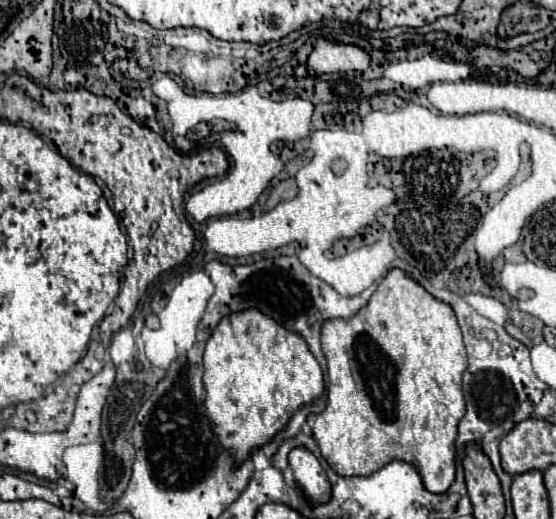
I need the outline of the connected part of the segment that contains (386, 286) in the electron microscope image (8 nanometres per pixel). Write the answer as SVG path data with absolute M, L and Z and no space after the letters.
M393 268L383 282L377 286L373 292L369 304L361 308L351 320L335 318L327 320L321 330L321 344L323 344L323 354L327 358L327 376L329 376L329 388L327 388L327 408L321 414L311 414L307 418L307 424L313 430L313 438L319 444L321 456L327 460L327 464L339 474L339 476L371 476L383 464L389 464L391 460L403 460L417 468L423 486L433 492L433 494L445 494L449 486L455 482L455 438L457 438L457 424L465 416L465 400L463 400L463 390L461 390L461 378L463 372L467 370L467 354L461 338L459 324L455 320L455 312L451 310L449 304L443 304L435 300L431 294L425 292L413 278L409 278L405 272Z

